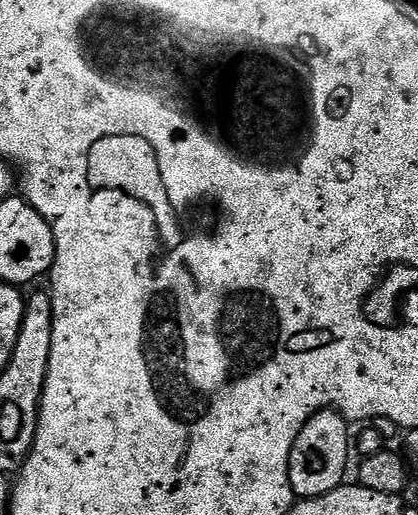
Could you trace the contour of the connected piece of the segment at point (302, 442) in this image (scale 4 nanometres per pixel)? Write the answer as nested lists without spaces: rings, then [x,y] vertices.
[[[322,409],[320,412],[314,413],[308,419],[308,423],[304,423],[304,427],[300,427],[300,435],[296,435],[288,459],[288,479],[295,498],[319,497],[327,493],[329,489],[338,488],[340,483],[347,480],[346,445],[348,449],[348,437],[346,441],[346,428],[348,428],[346,418],[335,413],[333,409]]]

